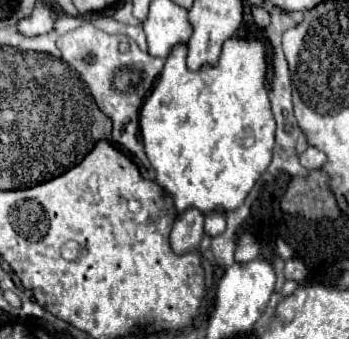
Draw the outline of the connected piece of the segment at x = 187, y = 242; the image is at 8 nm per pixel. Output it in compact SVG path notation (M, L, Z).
M193 207L179 213L171 231L171 247L175 253L181 255L199 247L199 241L203 237L203 219L203 211Z

